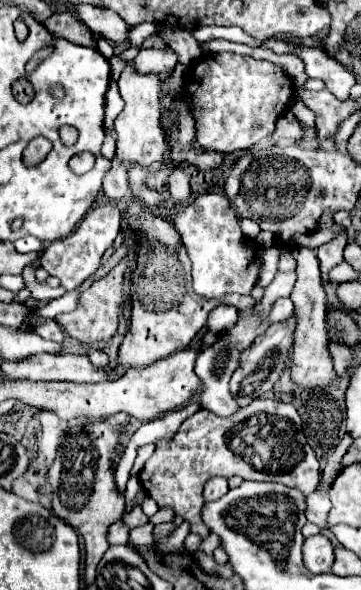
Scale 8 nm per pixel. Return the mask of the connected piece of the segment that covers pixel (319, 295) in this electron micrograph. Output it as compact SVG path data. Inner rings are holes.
M294 248L292 256L298 262L298 268L296 268L298 280L294 284L294 290L292 290L290 298L296 306L298 326L296 326L296 334L294 334L290 374L292 374L292 380L302 388L310 388L310 390L324 388L324 386L330 386L338 376L334 372L332 356L330 356L330 350L328 350L328 334L326 334L326 324L324 324L326 292L324 292L322 280L320 280L318 258L316 258L316 252L312 248Z

